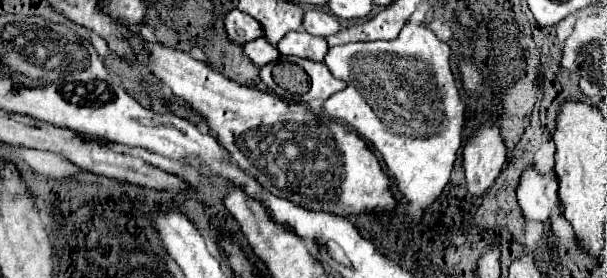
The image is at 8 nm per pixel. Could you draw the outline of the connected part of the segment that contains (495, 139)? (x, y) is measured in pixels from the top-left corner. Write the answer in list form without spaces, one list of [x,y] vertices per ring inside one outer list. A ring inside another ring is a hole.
[[[484,124],[464,146],[464,176],[472,196],[486,196],[506,162],[506,146],[496,124]]]

